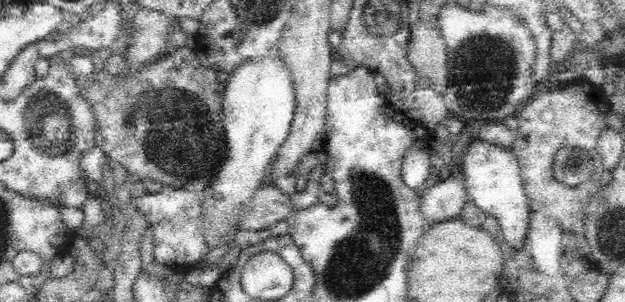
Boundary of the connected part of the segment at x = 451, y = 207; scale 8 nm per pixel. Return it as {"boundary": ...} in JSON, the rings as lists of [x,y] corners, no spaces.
{"boundary":[[[451,175],[421,193],[421,214],[432,224],[458,218],[469,200],[463,177]]]}

